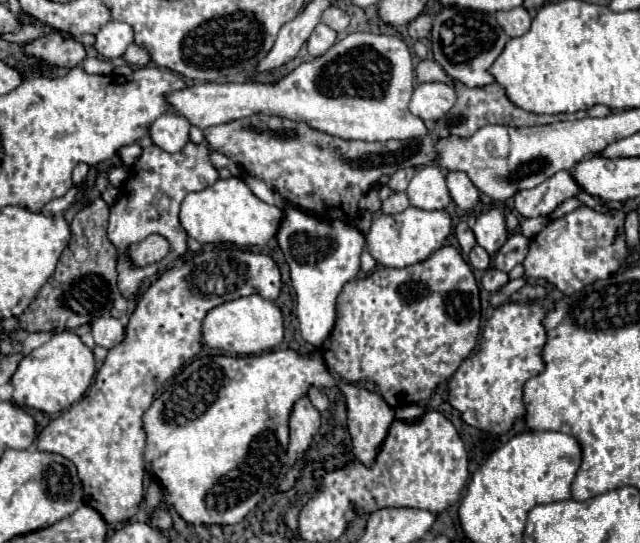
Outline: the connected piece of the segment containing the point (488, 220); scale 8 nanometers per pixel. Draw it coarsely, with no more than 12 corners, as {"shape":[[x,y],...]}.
{"shape":[[494,207],[478,215],[472,231],[494,255],[508,239],[506,217]]}

